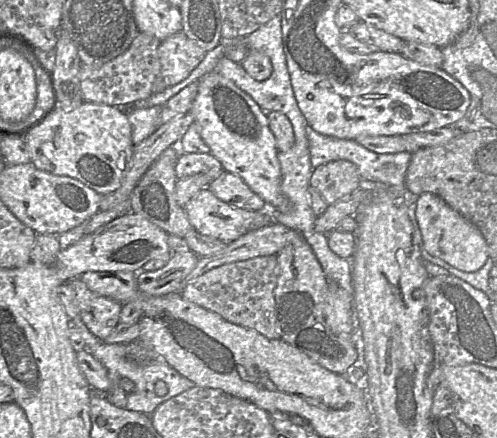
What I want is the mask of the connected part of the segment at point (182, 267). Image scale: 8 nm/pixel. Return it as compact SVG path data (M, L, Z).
M191 250L172 252L165 266L139 274L137 287L146 296L162 296L177 292L180 282L195 267L198 259Z

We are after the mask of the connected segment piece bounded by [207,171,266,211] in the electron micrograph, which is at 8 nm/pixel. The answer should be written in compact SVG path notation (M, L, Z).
M223 171L207 188L221 201L238 209L263 211L266 203L240 177Z

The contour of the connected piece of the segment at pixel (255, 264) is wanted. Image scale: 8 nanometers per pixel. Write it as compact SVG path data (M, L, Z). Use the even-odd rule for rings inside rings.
M277 255L259 256L212 268L189 282L181 295L231 323L254 329L269 339L281 339L282 330L274 298L276 284Z

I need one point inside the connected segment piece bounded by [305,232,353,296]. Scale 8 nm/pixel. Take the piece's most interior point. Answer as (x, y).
(337, 270)

